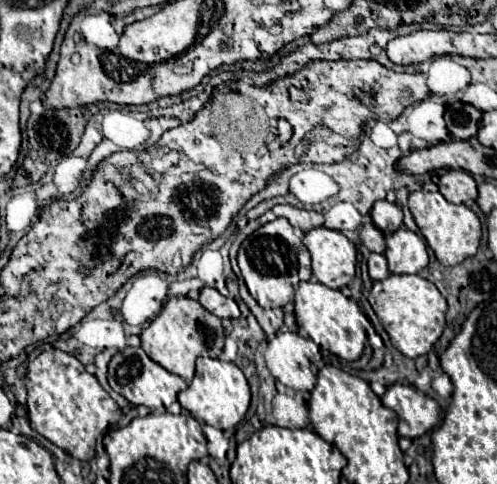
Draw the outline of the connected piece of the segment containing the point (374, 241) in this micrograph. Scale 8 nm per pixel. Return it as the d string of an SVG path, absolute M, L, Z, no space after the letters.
M367 223L359 229L359 237L363 241L363 245L369 249L369 251L375 251L375 253L385 253L385 237L383 233L373 225L373 223Z

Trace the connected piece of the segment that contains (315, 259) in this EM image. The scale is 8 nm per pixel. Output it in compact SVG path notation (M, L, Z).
M317 227L305 233L303 245L311 253L311 269L319 283L329 289L341 289L355 277L357 249L339 231Z

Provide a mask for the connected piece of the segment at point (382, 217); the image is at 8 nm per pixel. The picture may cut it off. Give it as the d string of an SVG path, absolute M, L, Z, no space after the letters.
M389 201L375 203L375 207L371 209L371 219L385 235L395 233L403 225L401 209L395 203L389 203Z

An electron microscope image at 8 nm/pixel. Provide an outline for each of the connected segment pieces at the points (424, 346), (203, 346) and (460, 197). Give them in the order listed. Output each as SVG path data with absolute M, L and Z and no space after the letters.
M389 275L383 281L375 281L369 293L369 303L389 333L393 347L409 359L429 353L443 333L447 301L431 281L419 275Z
M173 297L167 301L167 307L141 331L141 347L147 351L155 363L165 367L167 371L183 377L185 381L193 379L195 359L197 357L219 357L223 351L225 329L221 319L209 313L199 301L189 297Z
M447 171L439 179L439 193L449 203L467 203L477 199L475 179L467 171Z

